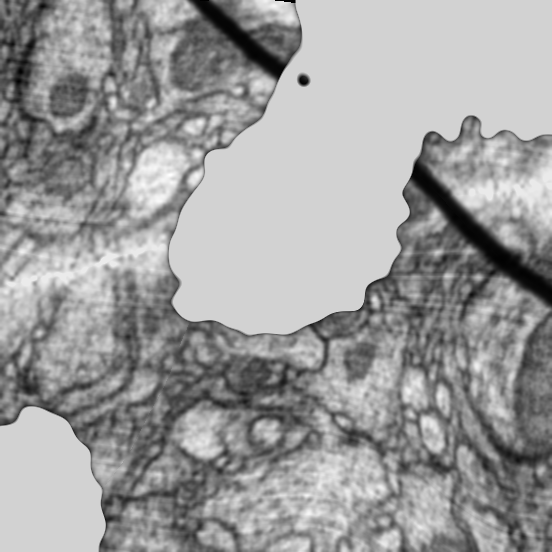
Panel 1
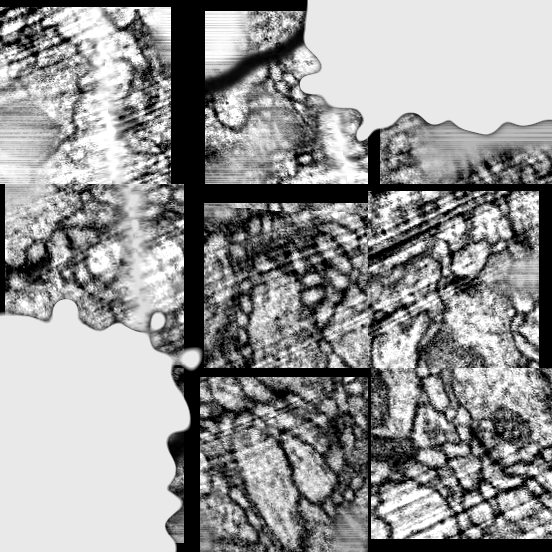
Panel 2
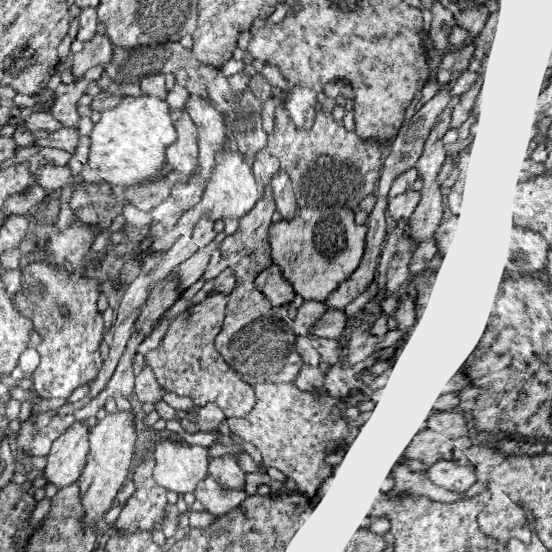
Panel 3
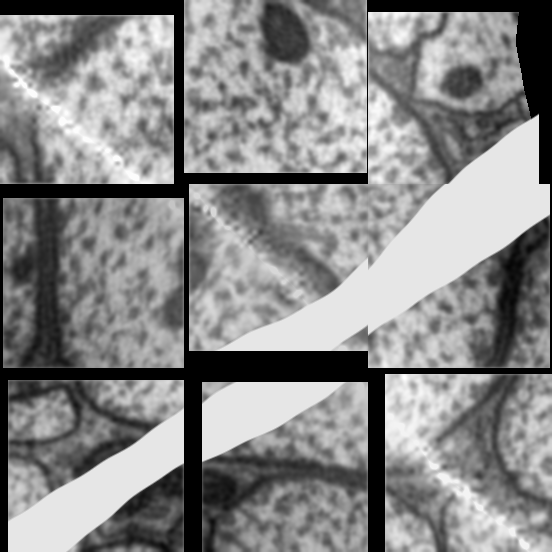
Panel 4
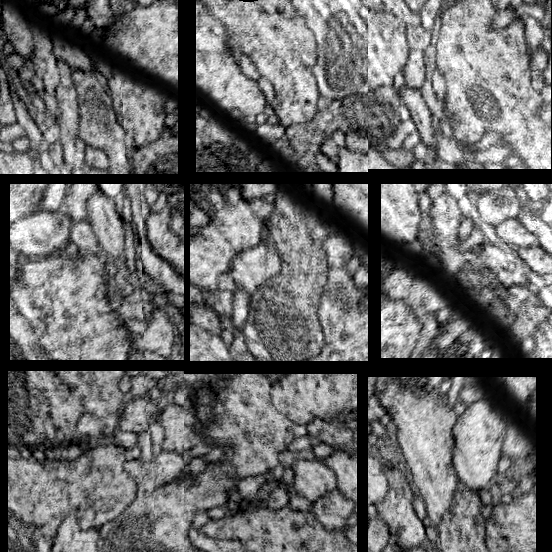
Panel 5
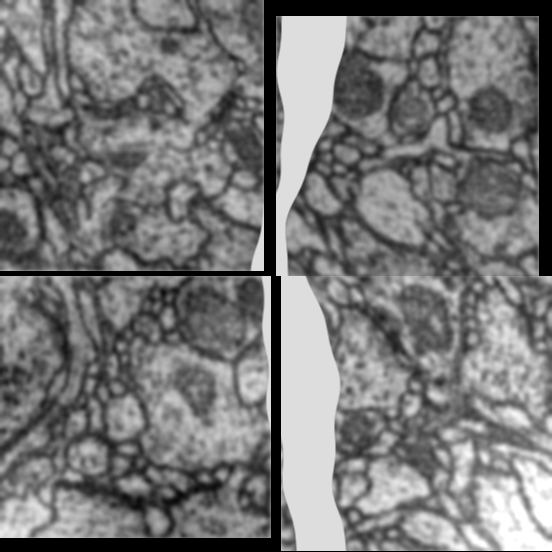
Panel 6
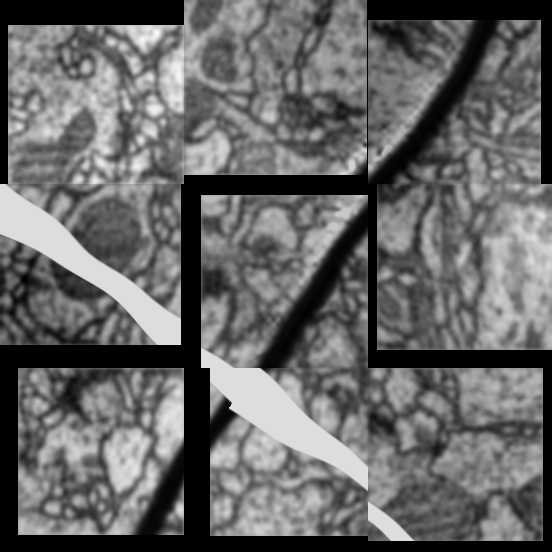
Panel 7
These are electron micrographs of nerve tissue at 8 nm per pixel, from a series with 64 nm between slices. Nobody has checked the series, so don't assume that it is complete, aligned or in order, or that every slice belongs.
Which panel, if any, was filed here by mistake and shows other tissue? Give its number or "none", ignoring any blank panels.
4

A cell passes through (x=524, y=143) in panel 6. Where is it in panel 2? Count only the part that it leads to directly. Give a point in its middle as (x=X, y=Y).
(x=542, y=472)

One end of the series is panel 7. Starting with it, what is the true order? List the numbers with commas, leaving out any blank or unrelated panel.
7, 5, 3, 2, 1, 6

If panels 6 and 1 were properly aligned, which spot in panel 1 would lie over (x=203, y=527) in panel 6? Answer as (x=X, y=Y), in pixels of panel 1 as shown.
(x=360, y=469)

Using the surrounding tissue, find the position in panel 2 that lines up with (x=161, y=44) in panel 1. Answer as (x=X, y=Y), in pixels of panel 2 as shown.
(x=400, y=376)

